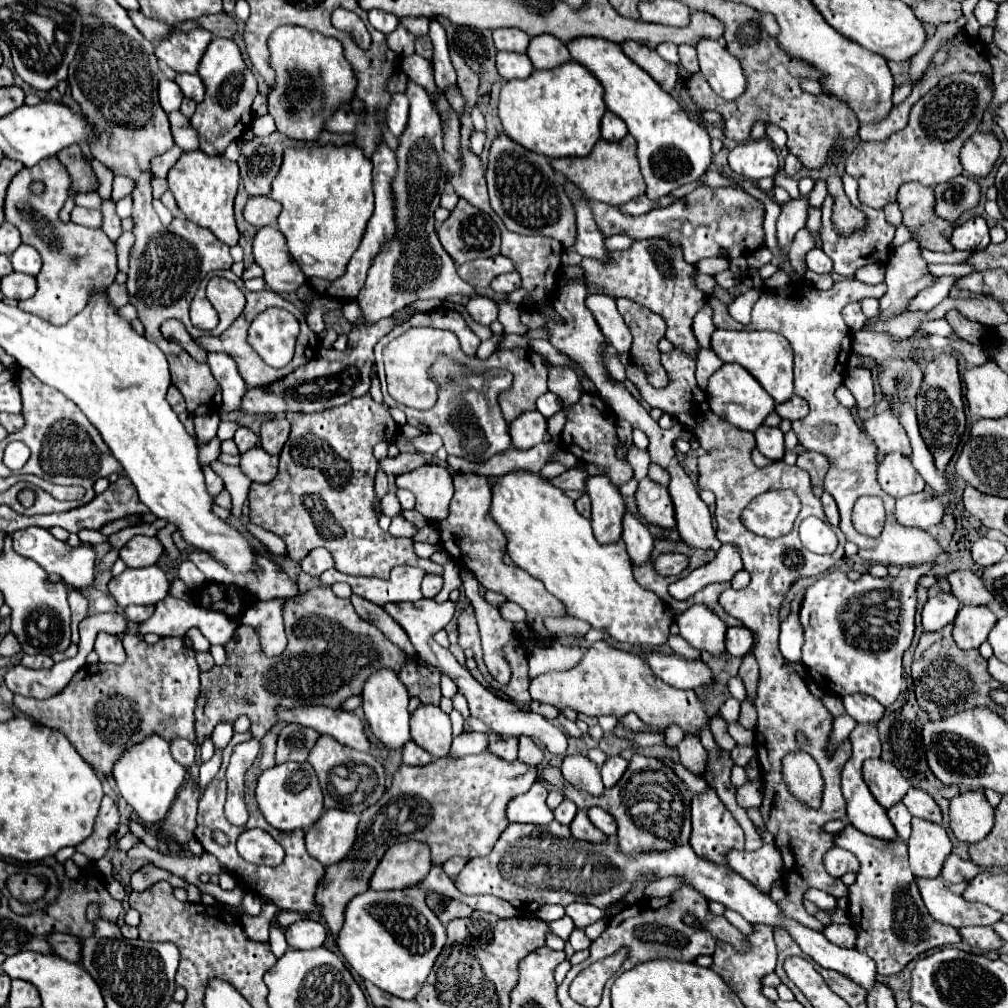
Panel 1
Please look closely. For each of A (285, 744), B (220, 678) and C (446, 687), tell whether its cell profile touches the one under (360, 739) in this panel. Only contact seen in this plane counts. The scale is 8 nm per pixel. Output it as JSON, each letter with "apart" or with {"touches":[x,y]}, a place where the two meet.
{"A":{"touches":[304,726]},"B":{"touches":[305,706]},"C":"apart"}

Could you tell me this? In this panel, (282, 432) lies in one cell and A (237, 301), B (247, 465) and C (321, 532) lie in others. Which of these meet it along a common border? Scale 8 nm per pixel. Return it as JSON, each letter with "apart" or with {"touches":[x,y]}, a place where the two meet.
{"A":"apart","B":{"touches":[267,451]},"C":{"touches":[288,434]}}

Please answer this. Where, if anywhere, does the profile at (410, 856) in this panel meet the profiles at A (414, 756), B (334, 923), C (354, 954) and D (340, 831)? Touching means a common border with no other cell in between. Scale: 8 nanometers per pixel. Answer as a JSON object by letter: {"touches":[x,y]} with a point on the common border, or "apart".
{"A":"apart","B":{"touches":[395,845]},"C":{"touches":[401,888]},"D":"apart"}

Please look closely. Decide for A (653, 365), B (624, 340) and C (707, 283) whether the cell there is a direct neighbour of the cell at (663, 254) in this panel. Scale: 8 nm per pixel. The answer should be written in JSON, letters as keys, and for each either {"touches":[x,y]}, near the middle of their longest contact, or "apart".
{"A":{"touches":[648,309]},"B":{"touches":[603,294]},"C":{"touches":[698,286]}}

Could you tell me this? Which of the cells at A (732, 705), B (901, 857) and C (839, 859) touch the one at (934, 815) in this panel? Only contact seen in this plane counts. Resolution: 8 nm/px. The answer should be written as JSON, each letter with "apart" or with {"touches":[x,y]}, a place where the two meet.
{"A":"apart","B":"apart","C":"apart"}

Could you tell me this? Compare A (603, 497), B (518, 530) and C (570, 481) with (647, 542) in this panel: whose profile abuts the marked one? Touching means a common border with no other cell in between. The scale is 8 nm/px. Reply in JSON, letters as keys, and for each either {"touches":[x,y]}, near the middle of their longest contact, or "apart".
{"A":{"touches":[622,525]},"B":{"touches":[627,552]},"C":"apart"}

